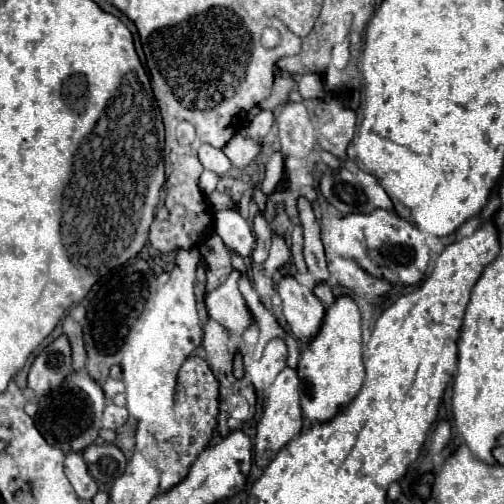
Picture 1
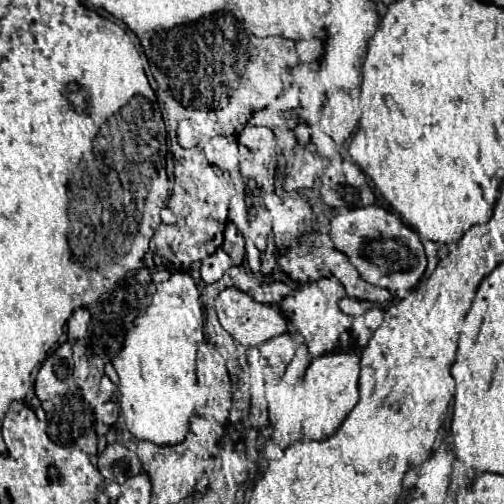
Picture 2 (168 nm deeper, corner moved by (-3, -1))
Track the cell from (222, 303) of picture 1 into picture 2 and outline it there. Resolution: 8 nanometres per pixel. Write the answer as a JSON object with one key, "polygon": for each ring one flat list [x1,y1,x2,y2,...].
{"polygon":[[224,289,216,301,216,315,222,325,222,329,240,345,244,347,258,347,264,341,286,333,286,323,280,317,280,311,266,307,262,303,256,303,250,295,238,293,236,289]]}

